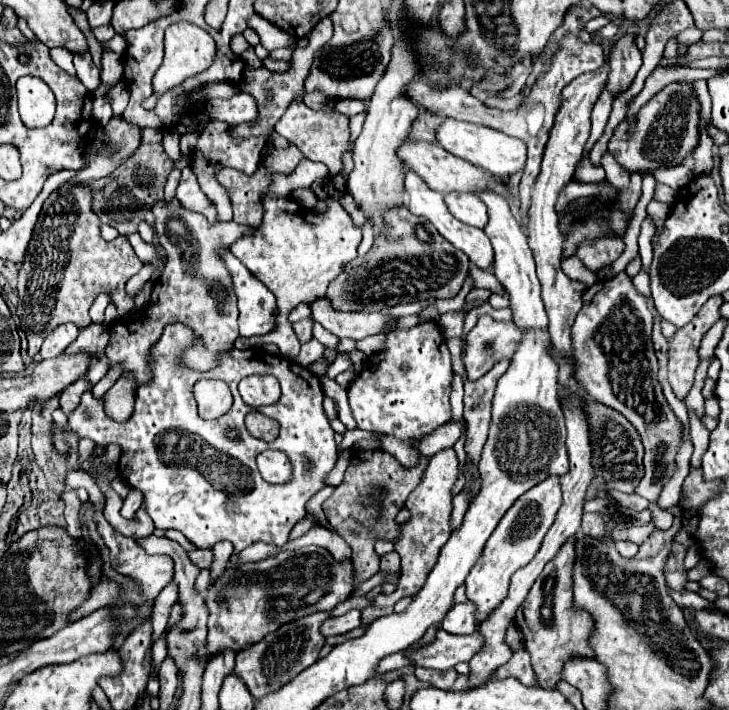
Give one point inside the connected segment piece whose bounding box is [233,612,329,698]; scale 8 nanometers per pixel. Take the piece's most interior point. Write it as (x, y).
(266, 666)

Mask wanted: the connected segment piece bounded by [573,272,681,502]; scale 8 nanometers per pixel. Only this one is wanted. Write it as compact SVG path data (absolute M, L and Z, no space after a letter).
M623 272L611 280L597 280L583 294L583 308L573 324L575 378L593 400L623 414L639 432L645 446L645 476L635 494L657 502L663 484L675 472L675 456L681 446L681 424L667 406L657 382L657 356L651 342L653 314L647 298L639 296L631 278Z

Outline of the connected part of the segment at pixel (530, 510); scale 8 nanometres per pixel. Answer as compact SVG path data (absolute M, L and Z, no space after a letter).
M549 476L547 480L543 480L541 484L531 488L527 494L523 494L501 518L501 522L493 530L489 542L485 544L481 558L475 562L469 576L465 578L465 594L467 594L467 600L475 604L477 624L481 624L483 618L493 614L493 610L497 610L497 606L505 600L511 576L521 566L531 562L531 558L535 558L537 546L541 546L541 538L545 538L559 508L561 508L559 478Z

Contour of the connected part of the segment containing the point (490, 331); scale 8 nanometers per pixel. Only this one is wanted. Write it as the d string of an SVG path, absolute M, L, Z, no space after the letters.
M479 316L475 328L467 334L465 368L467 378L477 380L487 374L501 358L515 352L521 332L513 322L497 322L491 316Z

